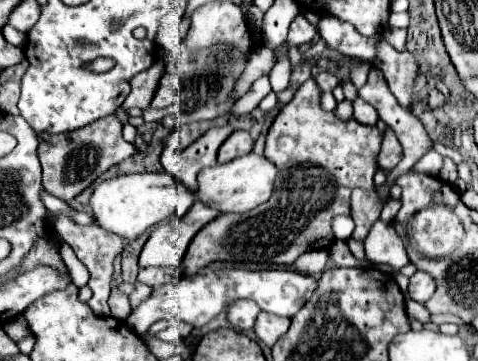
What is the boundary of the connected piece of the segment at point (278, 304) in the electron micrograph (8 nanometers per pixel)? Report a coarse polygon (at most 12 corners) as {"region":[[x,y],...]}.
{"region":[[287,271],[181,277],[127,319],[143,335],[159,319],[201,327],[235,299],[293,317],[317,281]]}

